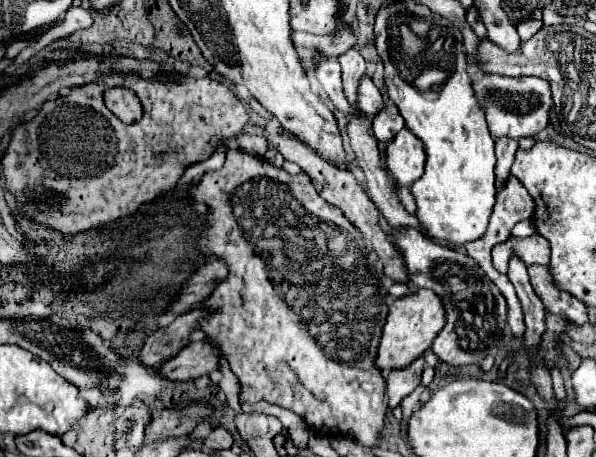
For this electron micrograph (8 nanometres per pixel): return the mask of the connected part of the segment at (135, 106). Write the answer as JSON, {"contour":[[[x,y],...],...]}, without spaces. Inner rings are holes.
{"contour":[[[110,89],[110,93],[106,93],[106,107],[124,123],[134,123],[142,117],[142,105],[138,97],[134,97],[134,93],[128,89]]]}

